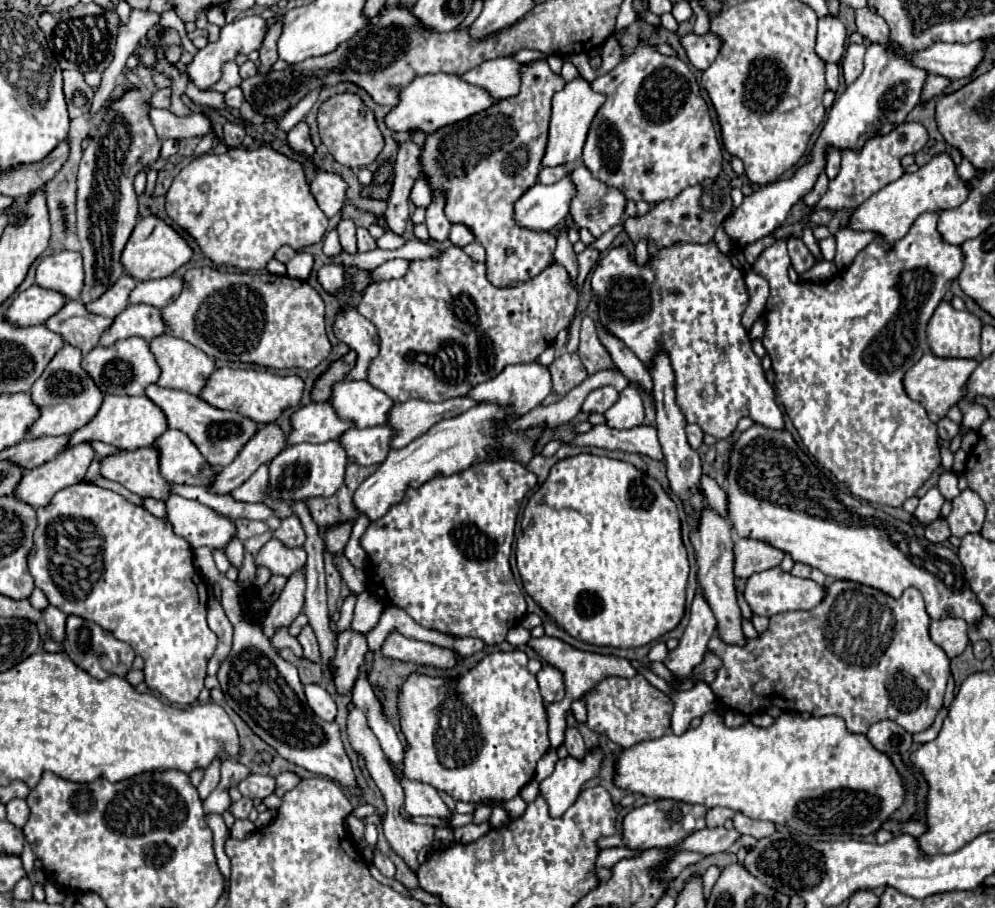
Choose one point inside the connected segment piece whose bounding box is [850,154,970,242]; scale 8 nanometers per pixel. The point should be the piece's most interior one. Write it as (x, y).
(936, 186)

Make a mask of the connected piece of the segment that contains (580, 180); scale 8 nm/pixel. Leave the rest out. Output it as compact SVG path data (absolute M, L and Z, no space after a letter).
M584 164L572 170L576 196L570 204L570 214L578 226L586 226L594 238L620 222L626 198L620 190L600 184Z

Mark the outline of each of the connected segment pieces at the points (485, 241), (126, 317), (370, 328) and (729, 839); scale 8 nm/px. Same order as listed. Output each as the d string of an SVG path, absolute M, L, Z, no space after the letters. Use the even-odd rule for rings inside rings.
M538 60L530 66L522 68L522 88L514 98L500 100L492 108L478 112L462 122L448 124L432 132L432 144L424 142L420 154L422 176L428 180L432 192L442 192L446 196L444 214L452 224L464 224L474 232L476 240L486 250L486 276L498 288L520 286L526 280L538 276L542 270L554 264L554 248L556 236L550 232L538 232L530 228L520 228L514 220L514 202L536 184L538 172L542 168L542 158L548 142L548 122L550 122L550 100L552 96L564 88L562 76L554 74L546 60ZM512 248L514 254L506 256L506 250Z
M130 304L122 314L114 318L112 328L104 332L100 344L108 346L116 340L140 336L144 340L152 340L166 332L166 324L162 320L162 312L150 304Z
M348 306L346 312L338 314L334 332L342 342L346 342L358 354L356 368L348 374L348 378L366 380L368 364L372 362L372 356L376 356L376 352L378 352L374 324L364 320L364 316L360 316L352 306Z
M702 828L700 832L694 832L692 836L688 836L688 840L682 840L680 844L672 846L672 850L694 850L694 852L702 852L702 854L716 854L716 852L724 852L730 848L730 844L734 844L740 838L738 830L726 830L726 828Z

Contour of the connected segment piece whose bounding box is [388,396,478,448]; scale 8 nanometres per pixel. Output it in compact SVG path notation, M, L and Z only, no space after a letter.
M470 396L452 398L444 402L406 400L394 404L392 412L388 414L388 424L392 424L392 428L400 428L400 436L396 436L396 444L392 444L392 448L408 446L414 438L426 434L440 420L460 416L464 410L470 410L472 406L478 406L478 402Z

